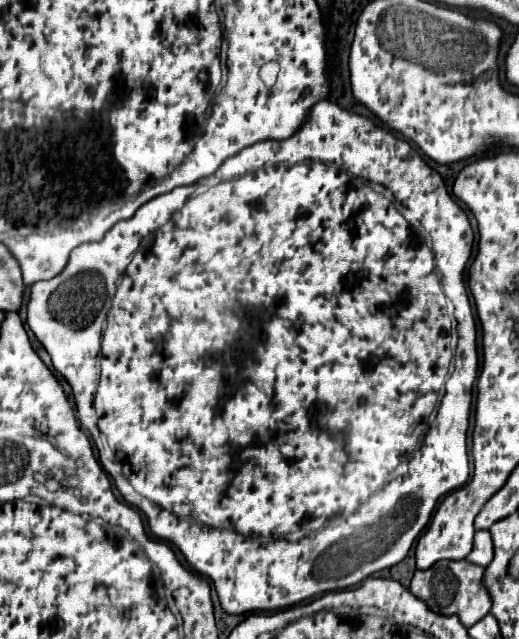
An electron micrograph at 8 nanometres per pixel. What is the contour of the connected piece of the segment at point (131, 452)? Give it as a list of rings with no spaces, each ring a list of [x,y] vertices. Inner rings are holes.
[[[320,101],[312,107],[308,121],[292,137],[284,141],[268,139],[242,149],[238,155],[226,159],[210,179],[198,181],[192,187],[178,187],[148,201],[132,219],[116,223],[100,243],[84,243],[76,247],[62,273],[30,287],[26,321],[50,353],[54,369],[72,385],[78,419],[82,427],[90,431],[94,445],[98,447],[100,463],[116,481],[120,491],[124,483],[132,487],[132,499],[128,499],[132,503],[128,505],[134,505],[146,515],[152,535],[174,543],[188,565],[214,583],[220,605],[226,613],[242,615],[252,611],[276,611],[298,605],[318,593],[358,585],[368,575],[400,563],[408,555],[414,539],[428,525],[438,499],[468,481],[466,433],[470,425],[472,385],[478,375],[476,323],[464,287],[464,269],[472,255],[472,245],[474,231],[466,213],[448,195],[440,173],[426,165],[408,141],[396,137],[386,127],[378,127],[370,117],[342,109],[332,101]],[[396,203],[414,213],[418,219],[416,223],[420,225],[412,227],[396,209]],[[104,277],[116,279],[110,279],[106,285]],[[108,297],[110,307],[106,319],[96,329],[96,305]],[[448,311],[454,311],[456,317],[460,337],[456,351],[452,349],[452,319]],[[454,353],[456,367],[454,373],[448,375]],[[88,377],[98,377],[92,399]],[[334,397],[336,417],[330,407]],[[436,405],[440,407],[436,413],[436,425],[432,425],[430,415]],[[296,531],[312,533],[300,541],[288,541],[286,535]]]

